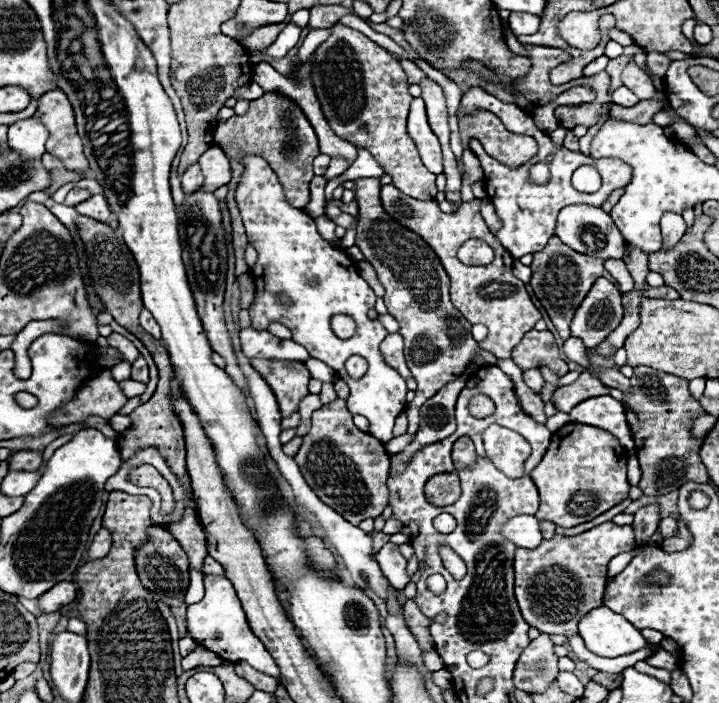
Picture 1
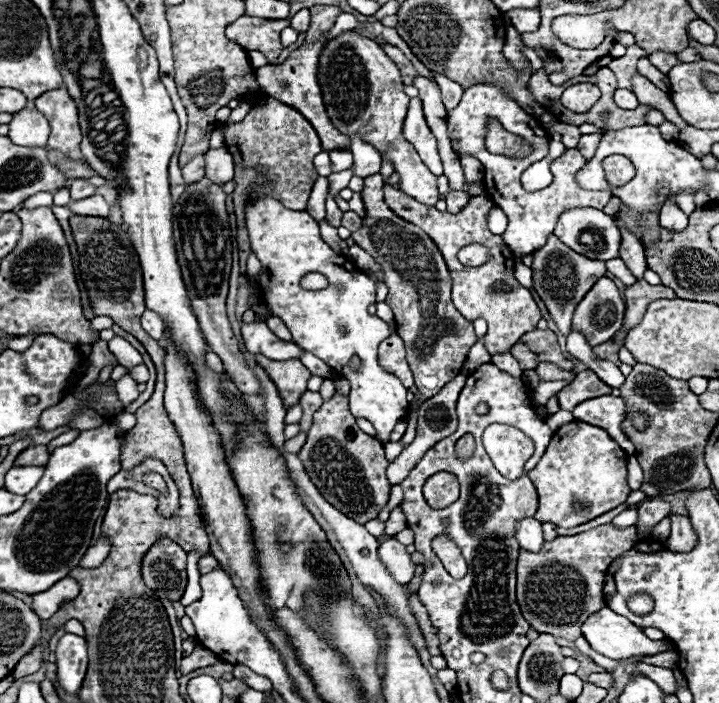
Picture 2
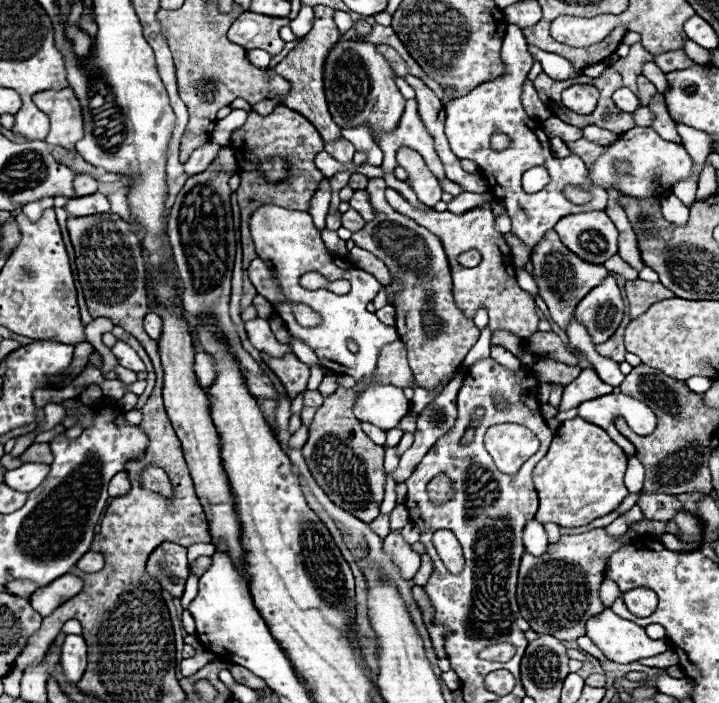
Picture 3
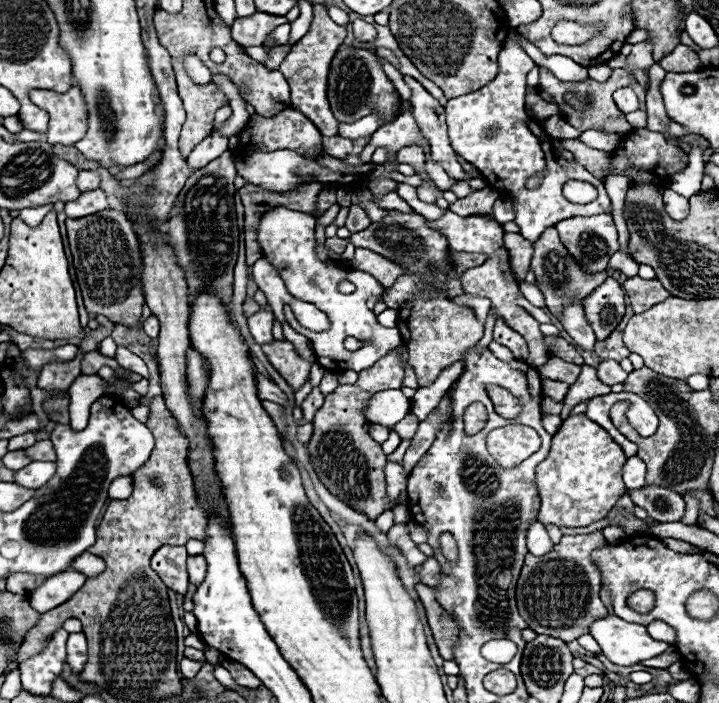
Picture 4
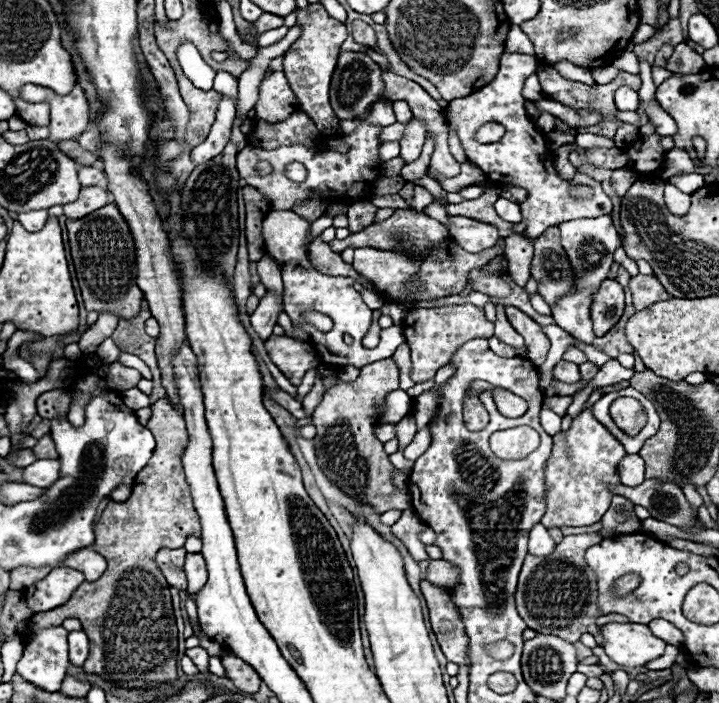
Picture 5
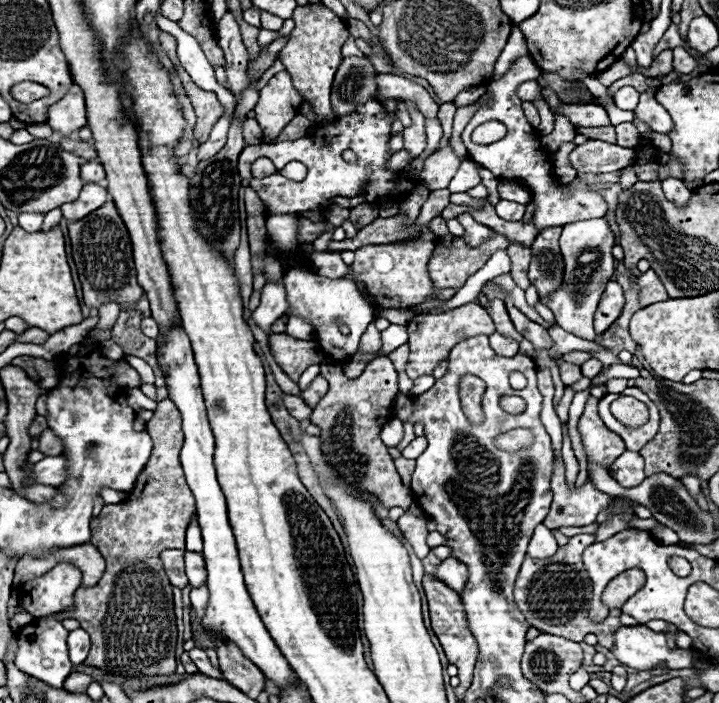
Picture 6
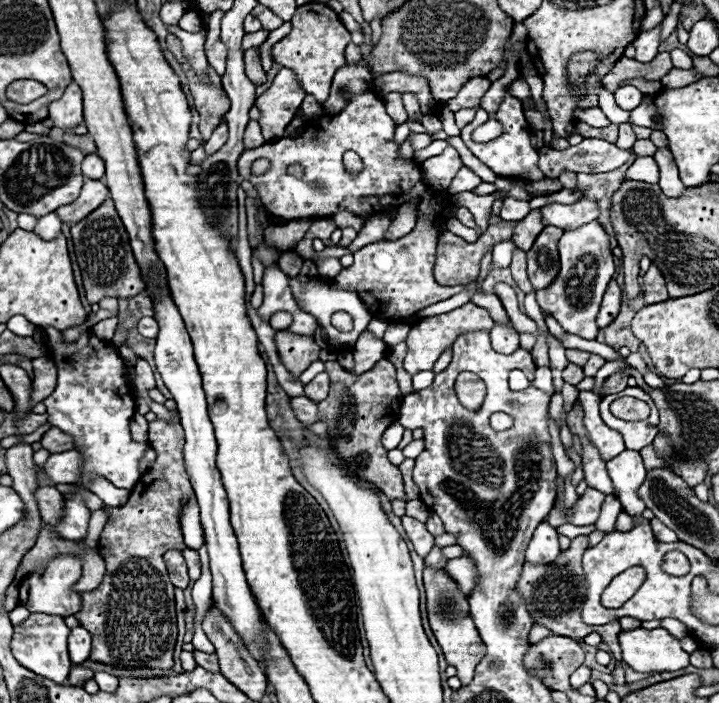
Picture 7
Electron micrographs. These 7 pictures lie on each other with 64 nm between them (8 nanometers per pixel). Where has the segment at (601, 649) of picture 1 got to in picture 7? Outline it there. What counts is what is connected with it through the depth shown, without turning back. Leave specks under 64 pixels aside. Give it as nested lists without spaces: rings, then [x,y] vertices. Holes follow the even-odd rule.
[[[664,628],[622,630],[618,634],[618,640],[622,648],[622,662],[626,662],[636,672],[674,672],[674,670],[690,666],[690,654],[684,652],[680,642],[672,638]]]

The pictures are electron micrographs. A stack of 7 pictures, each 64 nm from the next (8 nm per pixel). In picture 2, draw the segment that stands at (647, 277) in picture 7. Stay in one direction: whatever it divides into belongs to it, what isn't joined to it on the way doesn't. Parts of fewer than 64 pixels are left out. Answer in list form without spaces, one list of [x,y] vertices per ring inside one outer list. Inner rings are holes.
[[[644,280],[636,282],[634,286],[626,288],[624,298],[626,298],[626,314],[624,314],[624,332],[630,330],[632,326],[636,326],[644,314],[646,304],[650,304],[652,300],[658,298],[674,298],[676,292],[666,288],[666,286],[652,286]]]

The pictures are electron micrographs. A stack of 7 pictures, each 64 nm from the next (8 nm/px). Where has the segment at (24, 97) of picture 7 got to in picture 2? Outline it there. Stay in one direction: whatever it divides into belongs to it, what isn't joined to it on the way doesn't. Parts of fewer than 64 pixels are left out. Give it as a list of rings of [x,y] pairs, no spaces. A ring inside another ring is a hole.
[[[64,88],[44,92],[40,98],[36,98],[36,108],[50,122],[52,132],[48,138],[48,148],[62,152],[70,160],[84,162],[84,156],[80,154],[82,136],[78,126],[78,112],[68,92],[64,92]]]

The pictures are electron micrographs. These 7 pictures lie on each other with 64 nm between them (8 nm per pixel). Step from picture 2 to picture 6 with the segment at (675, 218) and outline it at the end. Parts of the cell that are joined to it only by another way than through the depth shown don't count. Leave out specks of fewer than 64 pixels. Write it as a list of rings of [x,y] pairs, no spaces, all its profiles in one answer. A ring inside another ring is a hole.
[[[666,178],[662,180],[662,190],[666,194],[666,198],[676,204],[676,206],[686,206],[688,204],[688,198],[690,198],[690,190],[684,186],[682,180],[678,178]]]

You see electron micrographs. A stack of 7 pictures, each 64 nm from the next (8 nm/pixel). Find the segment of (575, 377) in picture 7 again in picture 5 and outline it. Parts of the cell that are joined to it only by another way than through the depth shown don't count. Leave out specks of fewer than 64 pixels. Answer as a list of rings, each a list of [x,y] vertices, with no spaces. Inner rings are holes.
[[[560,360],[554,368],[552,368],[552,376],[560,382],[578,382],[580,380],[580,371],[578,364],[572,362],[564,362]]]

